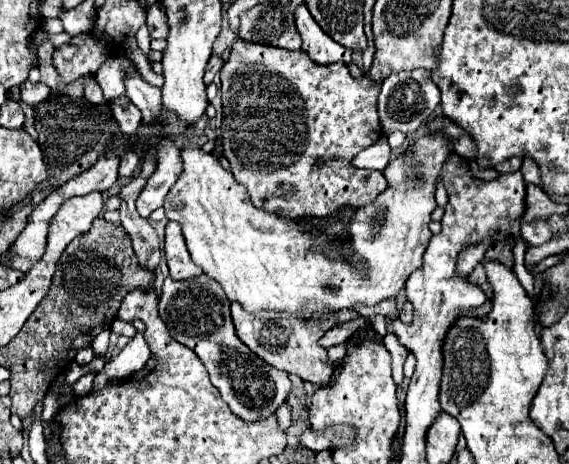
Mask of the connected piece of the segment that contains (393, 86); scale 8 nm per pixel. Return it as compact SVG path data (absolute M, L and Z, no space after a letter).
M414 70L414 72L398 72L390 74L382 82L382 90L378 96L378 116L380 116L380 126L382 130L394 132L400 130L404 134L416 132L420 124L426 122L426 118L434 112L434 108L440 102L440 90L438 86L430 80L426 70Z

